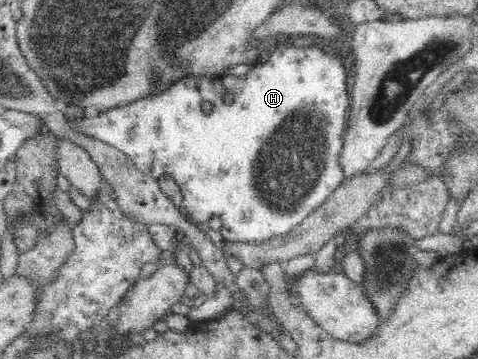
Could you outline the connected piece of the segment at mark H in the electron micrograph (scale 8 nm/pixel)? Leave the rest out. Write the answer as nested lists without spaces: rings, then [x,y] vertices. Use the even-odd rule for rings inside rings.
[[[282,40],[279,41],[279,45],[271,53],[271,57],[265,63],[251,65],[250,70],[244,76],[235,76],[234,74],[223,74],[217,78],[185,76],[157,95],[108,109],[95,117],[83,116],[80,120],[73,123],[68,122],[68,124],[75,131],[87,137],[98,139],[119,149],[119,151],[122,151],[133,160],[135,167],[139,171],[149,174],[156,180],[163,174],[171,175],[171,178],[177,182],[180,188],[182,205],[188,211],[189,220],[194,224],[205,227],[211,217],[219,217],[222,221],[220,232],[225,240],[257,243],[265,241],[267,238],[271,239],[272,237],[285,235],[295,229],[312,211],[321,207],[325,200],[329,199],[343,182],[344,175],[339,163],[339,156],[344,144],[343,131],[347,127],[347,111],[351,108],[351,104],[349,103],[349,93],[347,93],[347,84],[345,83],[347,75],[345,74],[344,59],[342,57],[318,44],[315,47],[303,47],[303,49],[283,44]],[[225,93],[232,95],[230,103],[226,103],[222,99],[222,94]],[[205,101],[213,105],[211,113],[203,111],[203,103]]]

